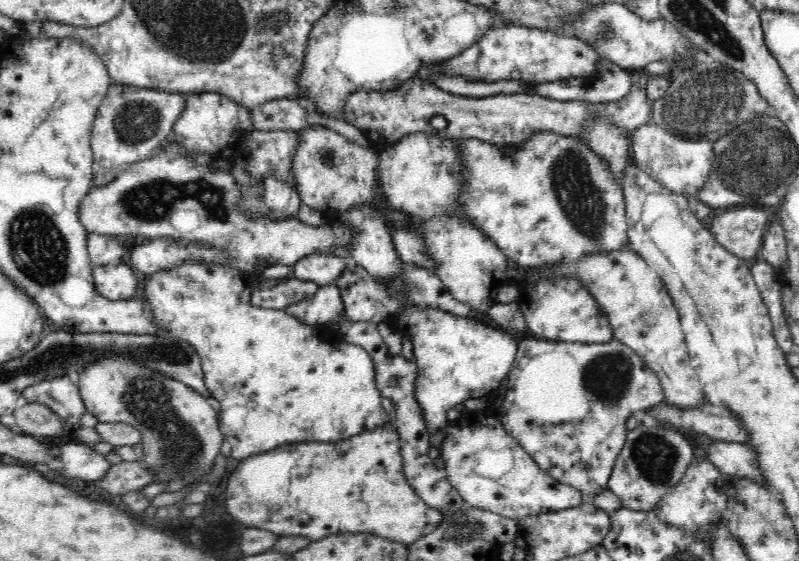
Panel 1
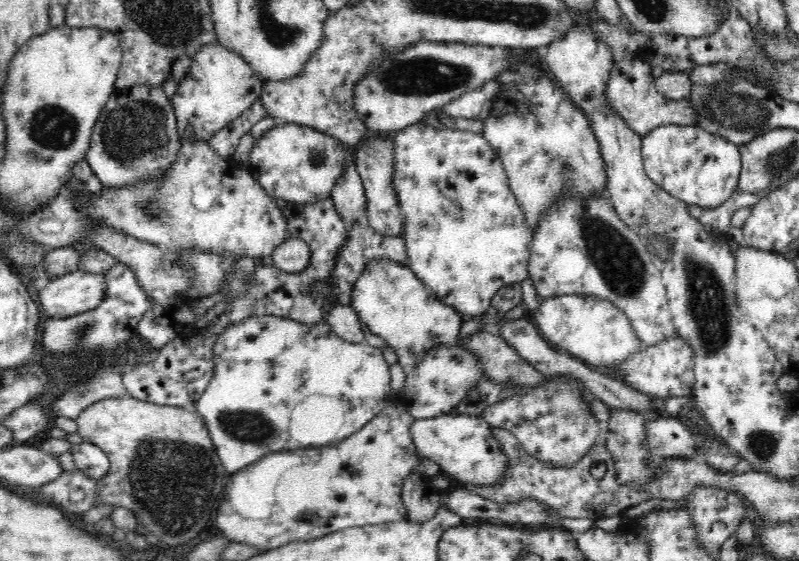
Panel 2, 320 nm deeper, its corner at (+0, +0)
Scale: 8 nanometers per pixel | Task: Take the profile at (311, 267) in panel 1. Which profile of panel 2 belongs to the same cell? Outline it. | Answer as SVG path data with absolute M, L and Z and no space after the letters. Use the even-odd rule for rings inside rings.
M286 237L271 254L273 264L280 270L299 273L310 264L310 247L298 237Z

